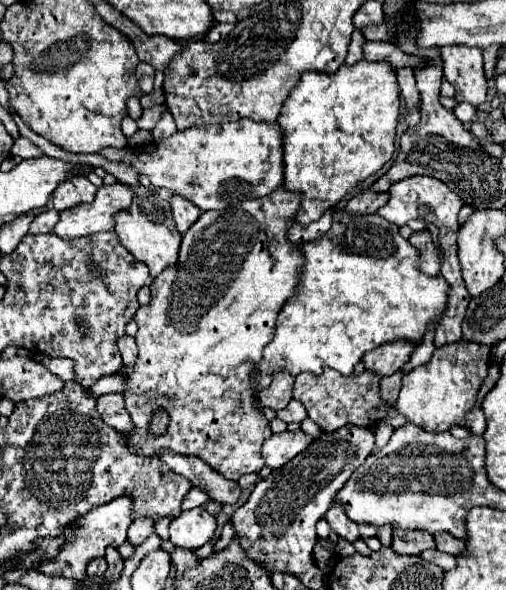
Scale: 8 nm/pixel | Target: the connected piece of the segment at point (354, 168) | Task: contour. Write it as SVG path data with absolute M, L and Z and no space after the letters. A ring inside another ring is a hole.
M360 61L356 65L342 65L336 73L306 73L298 81L298 87L290 91L282 111L278 115L278 125L282 129L282 151L284 151L284 183L288 191L300 191L302 203L294 217L296 223L308 225L318 221L326 209L338 205L360 181L374 175L394 153L396 125L400 117L398 103L398 83L396 73L386 67L386 63Z

